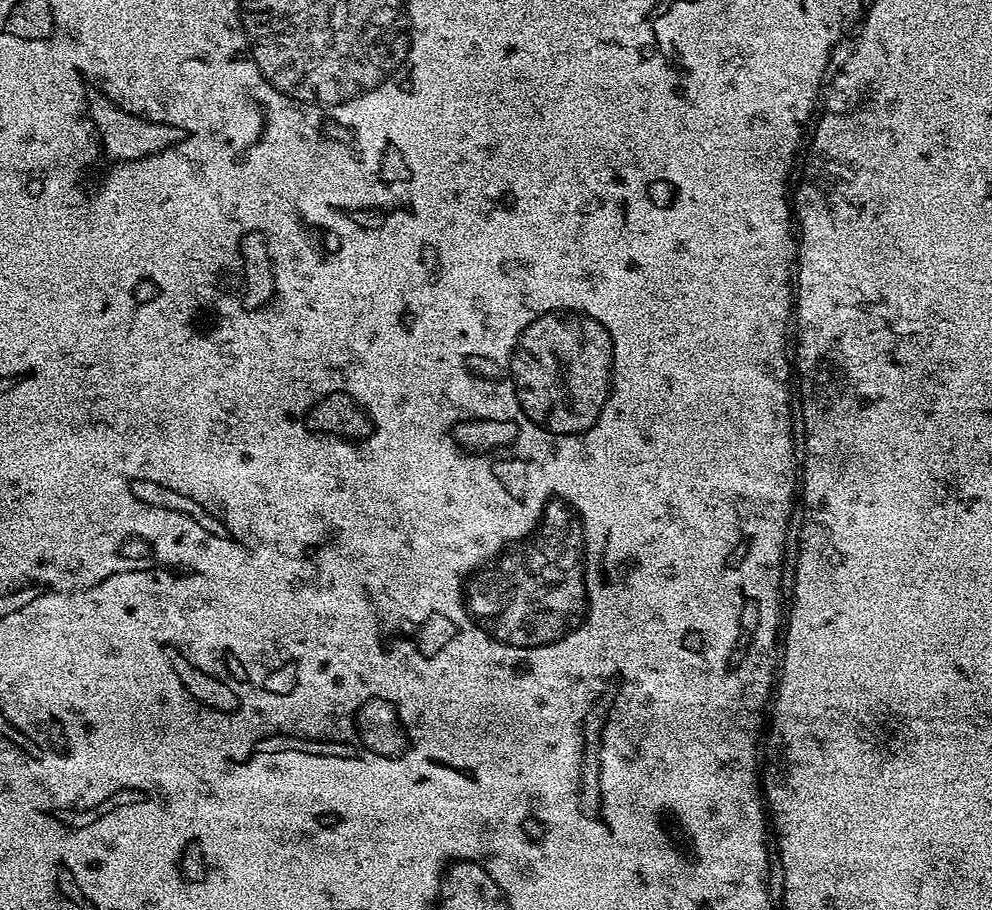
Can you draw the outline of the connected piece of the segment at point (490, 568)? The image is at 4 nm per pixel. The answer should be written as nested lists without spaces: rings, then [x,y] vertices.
[[[512,444],[512,452],[488,452],[484,460],[488,460],[496,484],[508,492],[508,540],[484,540],[484,560],[472,564],[472,568],[460,576],[460,584],[456,587],[456,592],[460,592],[460,612],[464,612],[464,620],[468,620],[480,636],[488,636],[488,640],[500,644],[500,648],[512,648],[512,652],[540,652],[540,648],[556,648],[556,644],[572,640],[572,636],[588,624],[588,616],[592,616],[592,592],[588,592],[588,520],[584,520],[580,504],[576,504],[572,496],[560,496],[560,492],[528,492],[528,464],[520,464],[520,448],[516,448],[516,444]]]

